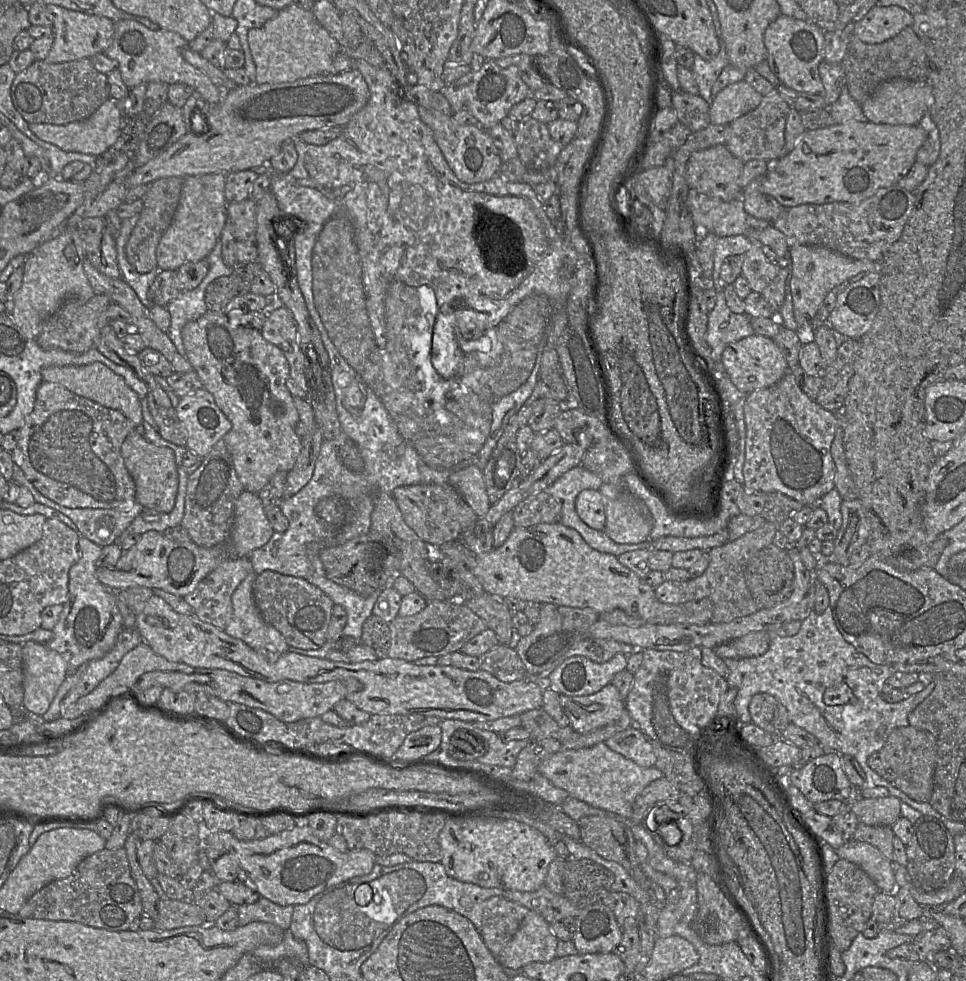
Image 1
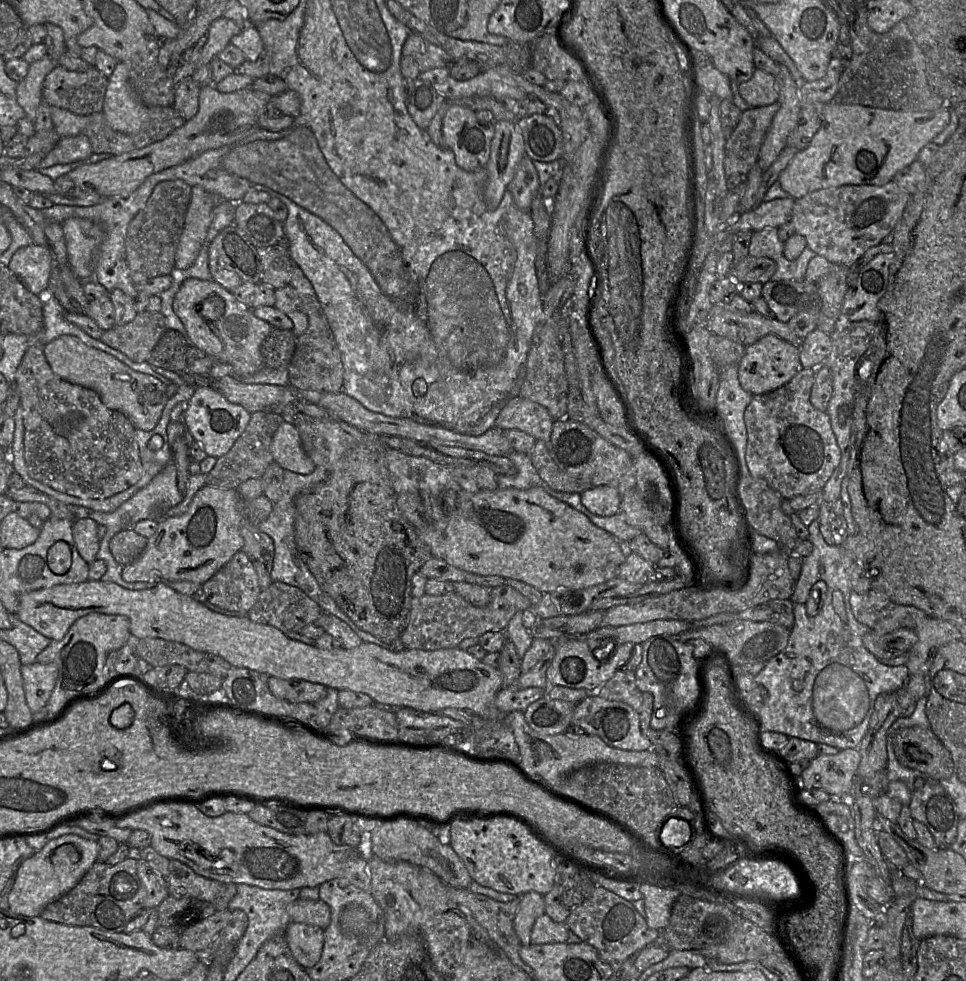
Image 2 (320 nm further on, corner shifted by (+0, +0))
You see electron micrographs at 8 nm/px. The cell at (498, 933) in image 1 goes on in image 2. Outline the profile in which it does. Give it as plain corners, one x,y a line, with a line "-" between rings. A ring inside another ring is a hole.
527,892
519,897
513,928
522,945
530,944
530,934
536,919
545,914
543,895

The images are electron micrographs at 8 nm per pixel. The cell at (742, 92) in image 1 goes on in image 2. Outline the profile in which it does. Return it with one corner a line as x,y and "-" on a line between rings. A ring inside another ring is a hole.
757,68
748,81
738,85
738,92
750,108
768,106
778,100
775,77

